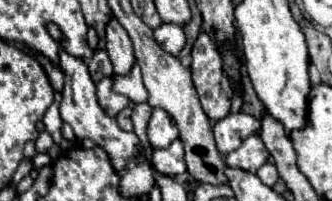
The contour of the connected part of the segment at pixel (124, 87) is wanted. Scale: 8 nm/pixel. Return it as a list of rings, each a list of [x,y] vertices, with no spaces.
[[[137,62],[133,64],[129,74],[125,74],[125,76],[113,74],[113,88],[115,88],[115,92],[125,94],[133,102],[147,102],[147,90],[143,86],[141,70],[139,70]]]

